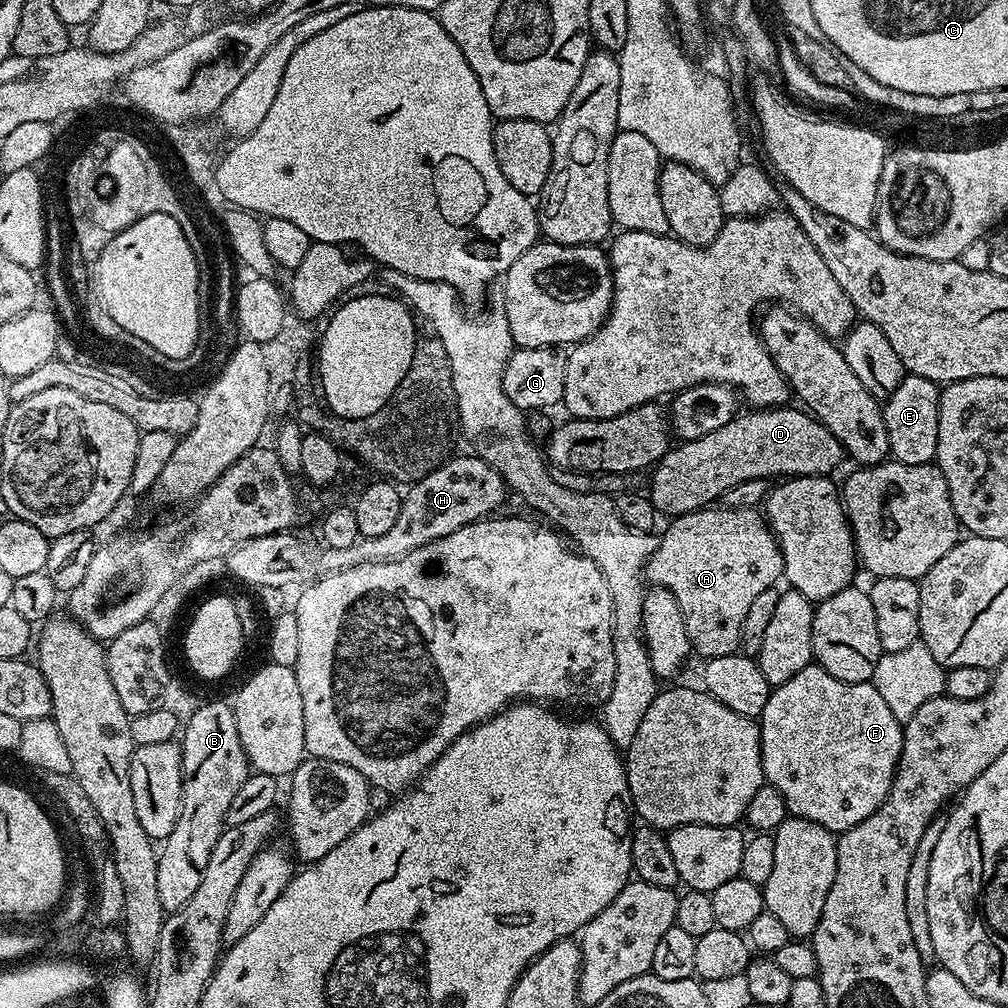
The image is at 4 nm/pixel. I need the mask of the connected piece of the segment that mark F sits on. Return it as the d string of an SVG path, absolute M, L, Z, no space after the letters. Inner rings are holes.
M813 662L798 670L794 678L775 685L758 717L760 726L760 758L764 778L773 784L784 798L785 809L791 815L818 822L833 834L853 828L874 814L888 797L892 775L900 760L904 741L902 721L890 714L890 706L871 682L851 684L834 678Z

